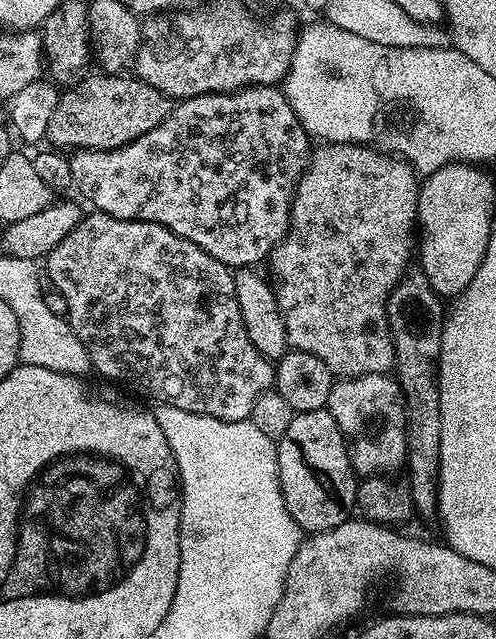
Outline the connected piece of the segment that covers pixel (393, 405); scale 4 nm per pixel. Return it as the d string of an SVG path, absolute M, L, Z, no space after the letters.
M389 374L339 378L328 393L325 410L332 413L345 437L350 464L359 476L386 477L394 473L390 471L398 471L401 467L403 470L408 459L408 444L402 390L397 378Z

